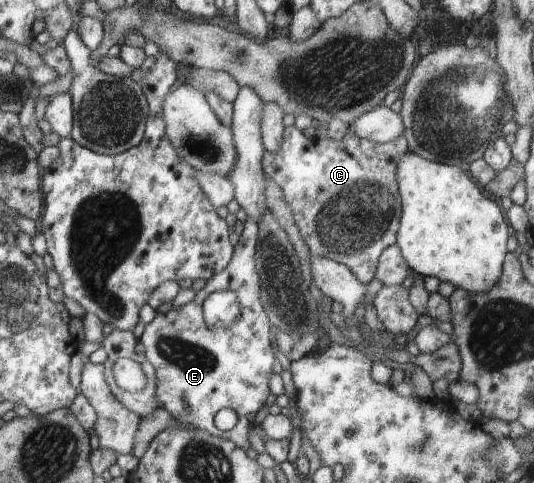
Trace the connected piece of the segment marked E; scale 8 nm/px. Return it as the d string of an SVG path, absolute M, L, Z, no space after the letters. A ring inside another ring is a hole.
M245 218L244 219L245 227L242 232L242 235L239 236L238 243L234 246L234 256L230 261L230 266L226 265L226 270L221 270L220 273L216 273L212 280L207 280L204 288L200 291L195 293L194 299L191 300L189 303L182 305L178 308L172 308L170 311L163 313L156 313L154 319L150 323L146 323L144 332L142 336L139 338L140 342L145 346L145 355L148 359L148 362L152 364L155 368L155 375L157 378L157 387L156 387L156 398L158 399L159 406L165 408L172 414L174 418L176 418L180 423L188 423L192 424L196 430L202 430L209 432L211 435L220 437L221 439L226 439L232 442L237 443L242 450L246 450L248 446L250 446L250 430L252 430L252 426L254 426L254 422L250 422L250 414L254 416L254 414L258 414L260 408L266 404L266 398L270 396L270 388L268 388L268 378L270 378L270 372L272 372L272 362L274 362L275 354L272 352L272 338L270 338L270 319L269 315L266 314L265 307L261 301L261 280L259 274L256 270L255 265L255 254L258 244L258 237L259 237L259 224L252 219ZM216 290L227 290L227 291L234 291L237 296L239 297L239 301L241 302L241 315L239 316L238 324L232 324L229 327L220 327L217 329L216 327L210 327L208 323L205 321L204 315L204 302L205 298L209 296L209 294L215 293ZM222 408L232 408L234 412L236 412L238 416L237 424L231 429L222 432L220 429L216 427L214 424L214 416L219 410Z

